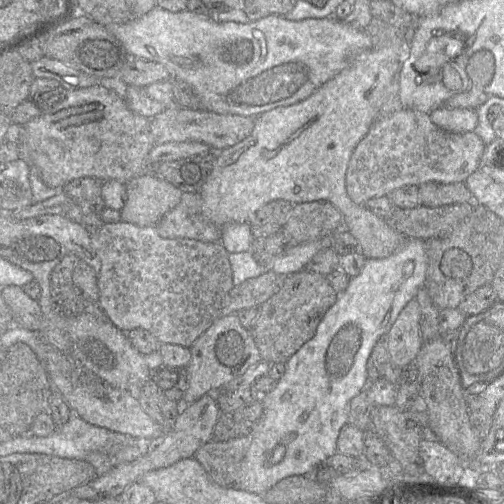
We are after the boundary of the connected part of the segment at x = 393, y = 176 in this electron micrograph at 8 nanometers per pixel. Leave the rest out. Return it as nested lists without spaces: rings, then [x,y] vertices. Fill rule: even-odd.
[[[401,108],[386,118],[378,118],[368,134],[355,147],[346,172],[346,191],[358,205],[375,197],[386,196],[406,185],[419,186],[425,182],[464,182],[478,167],[485,144],[473,131],[451,133],[443,131],[431,122],[429,114]]]

